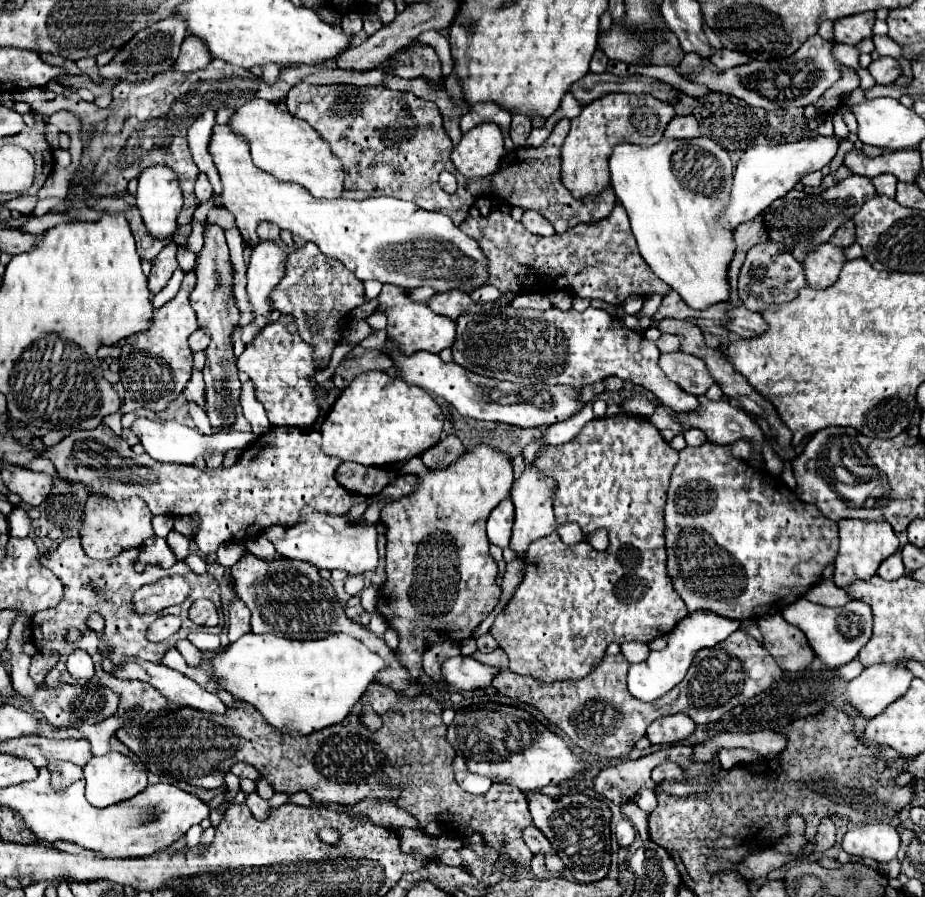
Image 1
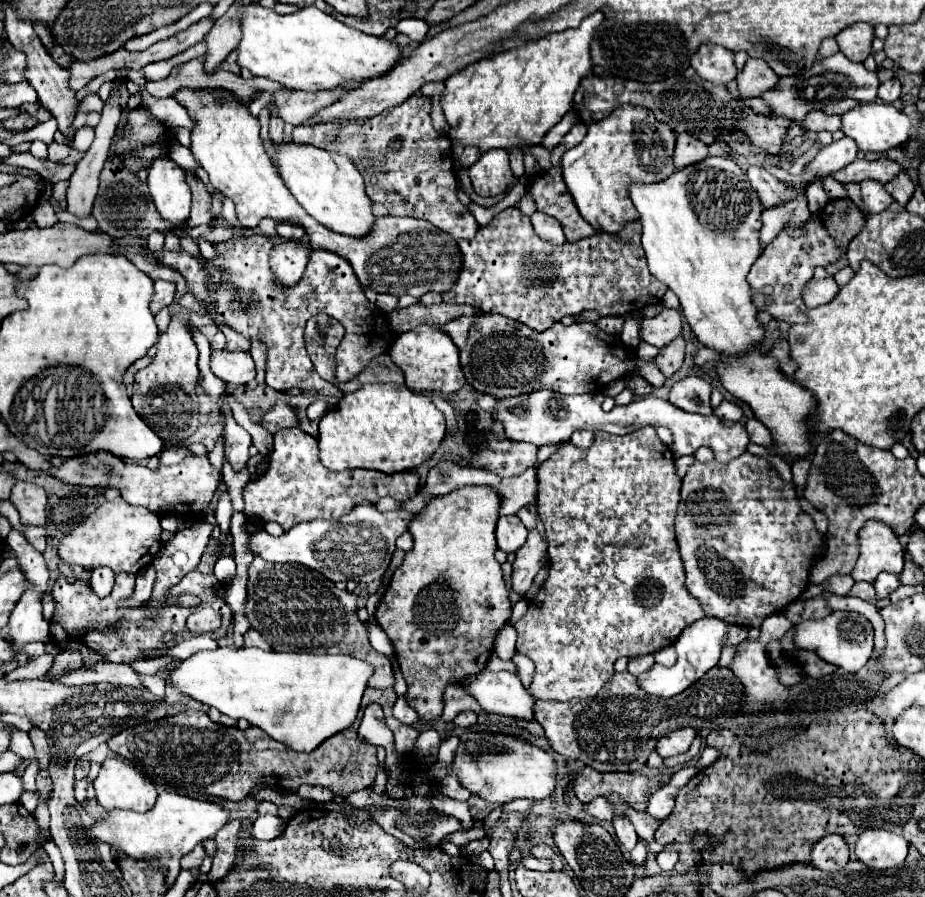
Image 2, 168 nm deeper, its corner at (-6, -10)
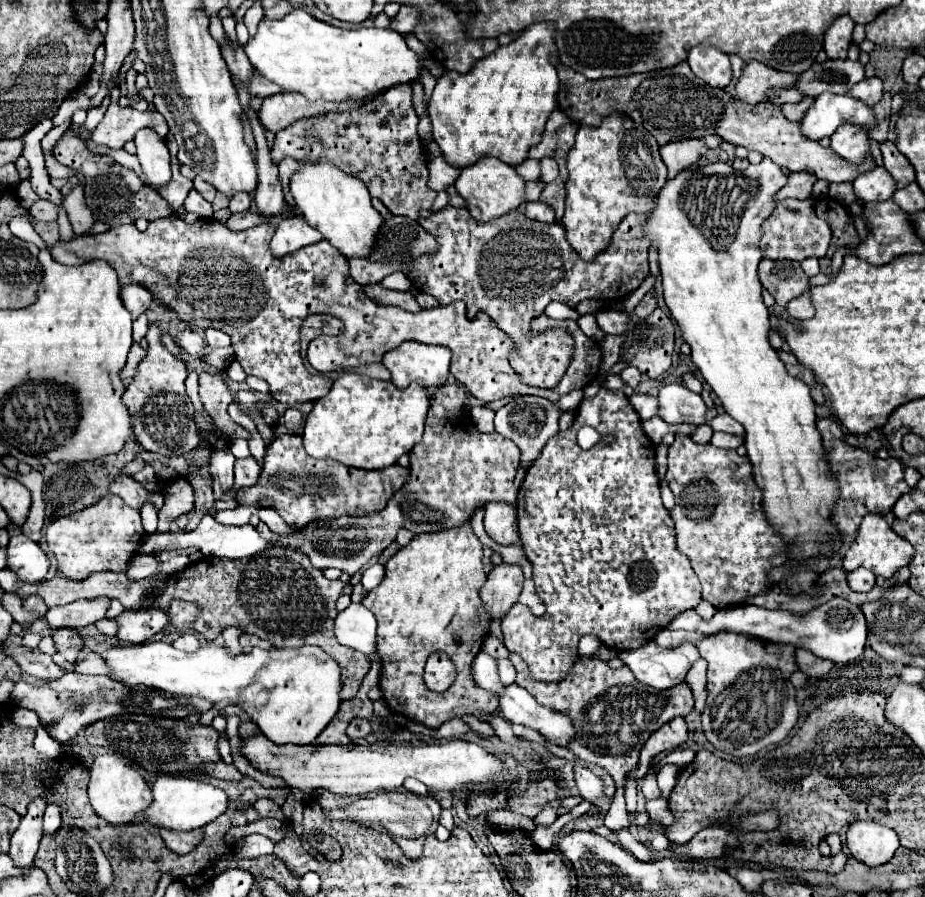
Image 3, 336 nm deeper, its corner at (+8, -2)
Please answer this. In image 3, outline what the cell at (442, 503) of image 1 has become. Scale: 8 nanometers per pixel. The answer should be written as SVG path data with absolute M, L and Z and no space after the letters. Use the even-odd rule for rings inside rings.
M470 523L450 531L418 535L386 563L386 575L382 583L362 599L362 605L370 609L378 621L376 653L382 661L378 685L382 691L382 699L386 701L390 711L400 713L412 719L414 723L422 723L430 729L436 729L452 717L460 715L480 717L482 713L494 713L498 709L498 697L478 687L472 679L472 661L482 647L484 637L488 635L488 621L478 619L478 611L482 607L480 587L484 585L484 581L486 573L482 567L482 543L474 535ZM434 651L448 653L458 669L456 683L444 693L430 691L422 679L426 659Z

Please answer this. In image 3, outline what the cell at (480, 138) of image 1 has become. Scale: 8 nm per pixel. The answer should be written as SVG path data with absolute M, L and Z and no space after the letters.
M482 157L478 163L462 169L462 173L456 181L456 191L466 201L466 209L470 211L472 219L478 223L488 223L492 219L508 215L510 211L516 211L526 203L524 179L516 173L514 167L502 163L500 159L494 159L494 157Z

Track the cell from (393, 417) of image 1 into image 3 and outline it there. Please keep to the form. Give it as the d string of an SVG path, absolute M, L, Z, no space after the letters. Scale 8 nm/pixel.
M342 373L330 393L314 403L314 409L306 417L304 423L304 447L306 453L314 459L334 459L344 465L356 469L382 469L394 465L398 457L408 453L420 439L424 431L424 419L430 407L430 397L424 387L412 383L408 389L398 389L391 381L378 381L370 377L362 377L356 373Z

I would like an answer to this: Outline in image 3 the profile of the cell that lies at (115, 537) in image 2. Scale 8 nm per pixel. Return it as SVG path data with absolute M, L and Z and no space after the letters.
M108 495L94 507L76 511L74 515L60 517L50 523L46 543L58 559L58 573L72 581L84 581L92 573L126 571L142 533L140 511L128 507L118 495Z

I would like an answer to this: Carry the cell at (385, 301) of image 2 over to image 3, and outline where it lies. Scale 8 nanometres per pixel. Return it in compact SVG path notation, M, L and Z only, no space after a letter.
M400 271L390 273L386 279L382 279L382 285L384 285L386 289L394 289L394 291L408 291L408 293L414 291L410 279L408 279L406 275L402 275Z

